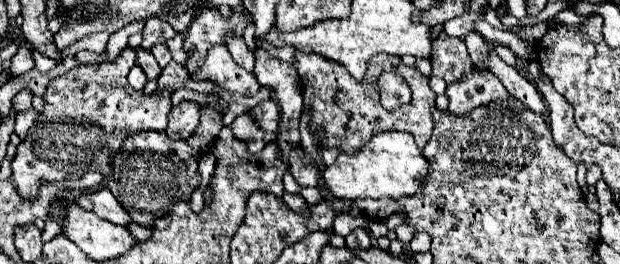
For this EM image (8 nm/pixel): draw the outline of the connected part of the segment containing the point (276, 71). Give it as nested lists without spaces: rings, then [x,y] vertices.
[[[255,51],[255,77],[263,87],[275,91],[275,99],[281,107],[280,127],[285,133],[299,133],[299,117],[303,111],[303,89],[297,71],[271,57],[269,53]]]

